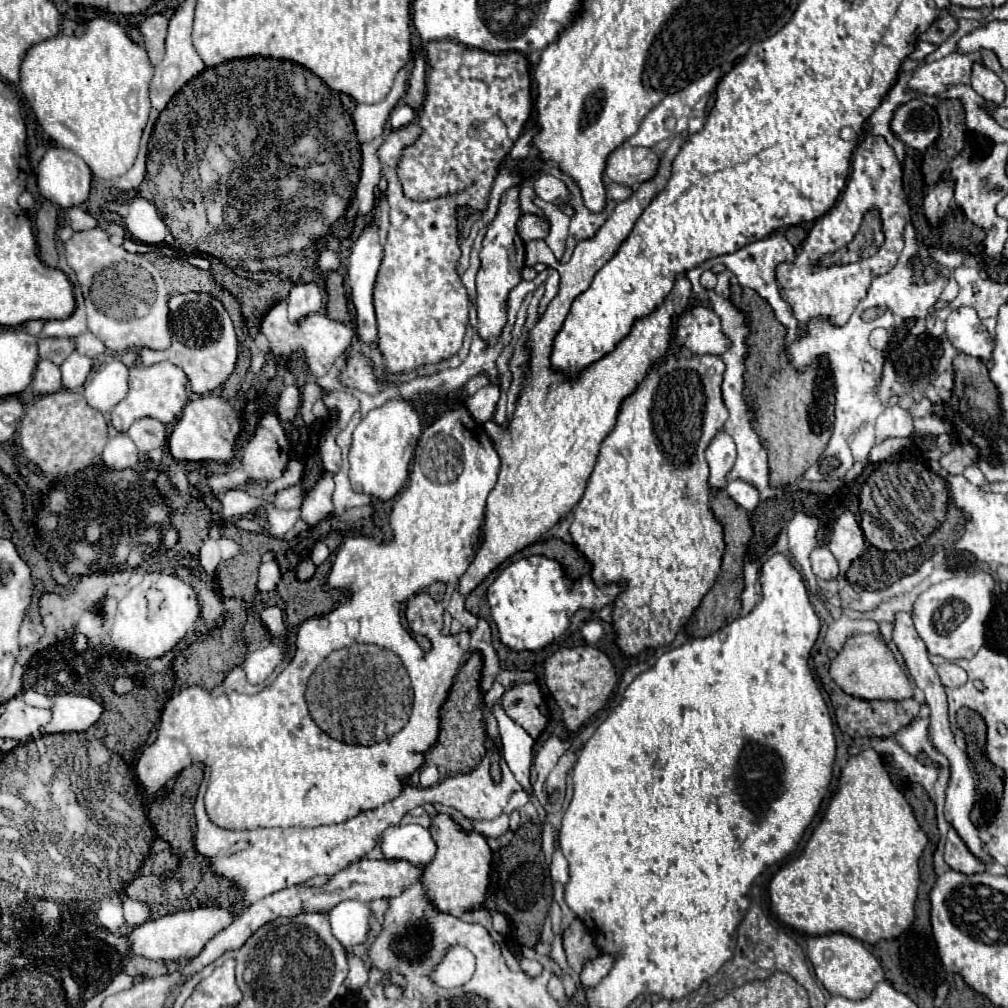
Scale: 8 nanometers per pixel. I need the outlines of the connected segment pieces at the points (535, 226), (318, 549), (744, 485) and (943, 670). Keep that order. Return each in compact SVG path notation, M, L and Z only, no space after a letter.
M522 214L518 220L518 234L522 240L542 240L548 236L550 222L546 216L536 214Z
M318 542L316 546L314 546L314 550L312 550L312 562L316 564L316 566L320 566L320 564L324 564L328 558L330 558L330 550L328 550L328 546L324 544L324 542Z
M734 478L734 480L728 482L726 492L730 494L730 498L734 502L738 502L748 512L752 512L758 506L760 494L758 494L758 490L754 490L754 486L750 486L750 482L742 482L740 478Z
M944 662L944 664L940 664L938 668L936 668L936 672L938 672L938 676L940 676L940 680L942 680L942 684L946 686L946 688L958 688L958 686L962 686L966 680L968 680L968 674L966 674L966 670L962 670L958 664L954 664L954 662Z

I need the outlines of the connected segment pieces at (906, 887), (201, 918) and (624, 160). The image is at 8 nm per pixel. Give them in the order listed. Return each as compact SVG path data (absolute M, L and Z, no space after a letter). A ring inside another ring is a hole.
M868 748L850 756L842 768L839 788L832 798L824 820L810 836L804 852L790 864L782 866L770 882L770 904L776 916L788 926L810 936L842 930L864 944L898 938L914 922L914 904L918 898L920 870L918 858L928 844L914 812L904 794L892 784L876 750Z
M200 906L196 910L188 910L188 912L176 912L176 914L168 914L164 918L158 920L148 920L142 926L136 926L128 938L132 940L132 948L130 954L140 954L144 958L150 960L188 960L194 958L204 944L218 934L222 928L226 928L230 922L234 922L236 912L222 908L222 906Z
M618 146L606 160L606 174L612 182L638 188L658 168L658 154L642 146Z

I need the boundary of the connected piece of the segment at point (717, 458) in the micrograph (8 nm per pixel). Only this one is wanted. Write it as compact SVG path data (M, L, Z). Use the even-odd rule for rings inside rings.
M720 430L706 448L706 460L710 466L710 488L718 490L726 486L726 474L732 470L736 458L734 440L726 430Z

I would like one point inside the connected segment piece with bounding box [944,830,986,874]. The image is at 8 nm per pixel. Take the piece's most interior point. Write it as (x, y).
(958, 856)

